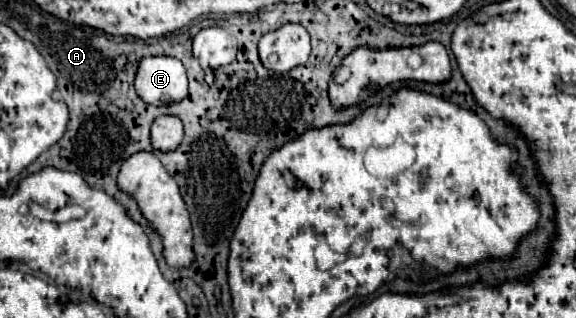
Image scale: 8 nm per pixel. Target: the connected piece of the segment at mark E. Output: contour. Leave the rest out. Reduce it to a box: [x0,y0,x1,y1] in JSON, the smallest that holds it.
[135,57,187,105]

